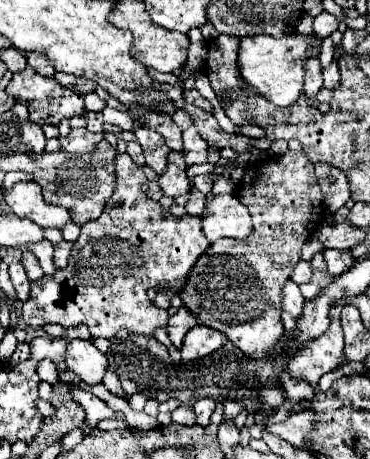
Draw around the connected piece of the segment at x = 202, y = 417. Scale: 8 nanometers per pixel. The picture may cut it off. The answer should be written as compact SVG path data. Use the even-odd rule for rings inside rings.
M211 398L197 400L193 410L195 410L195 416L197 416L197 424L205 426L205 424L209 424L209 418L211 418L211 414L215 410L215 400L211 400Z

